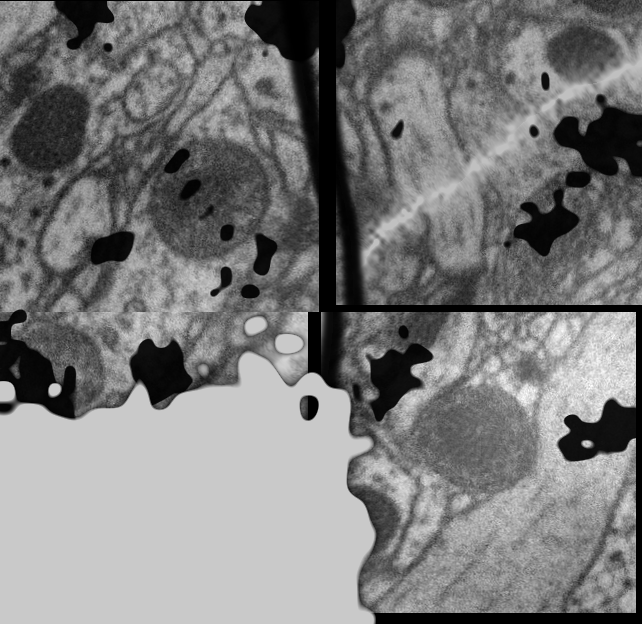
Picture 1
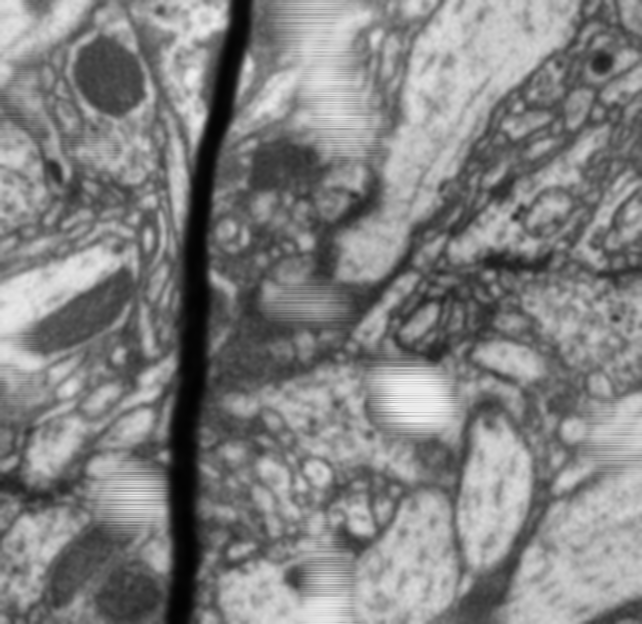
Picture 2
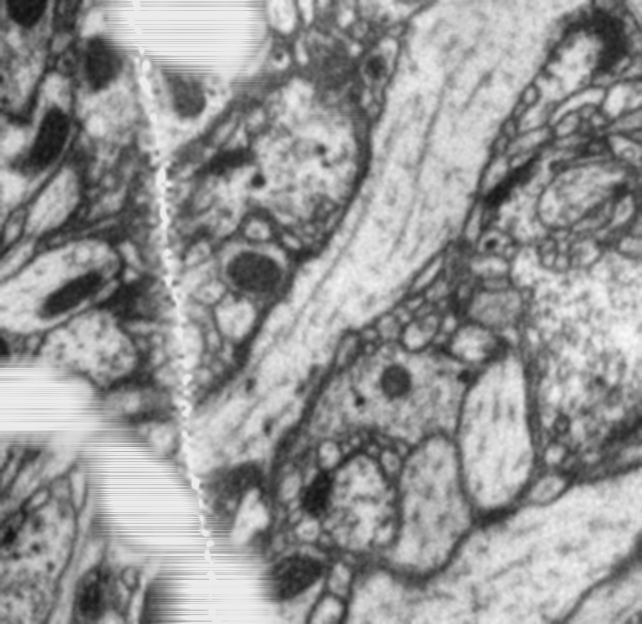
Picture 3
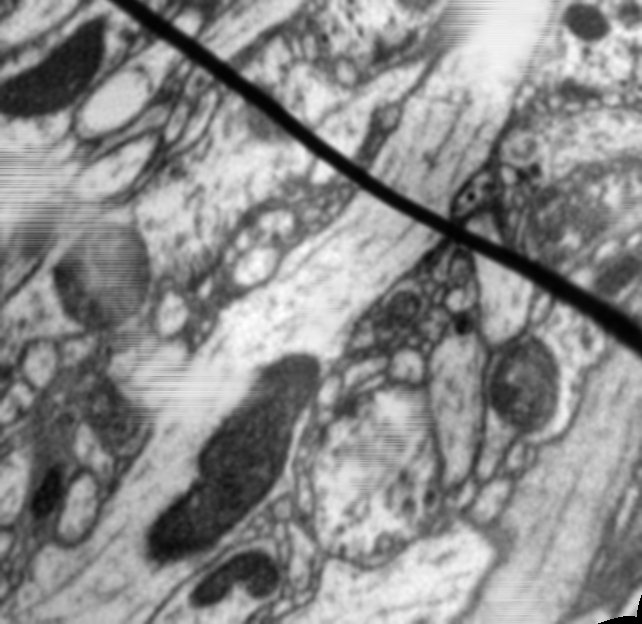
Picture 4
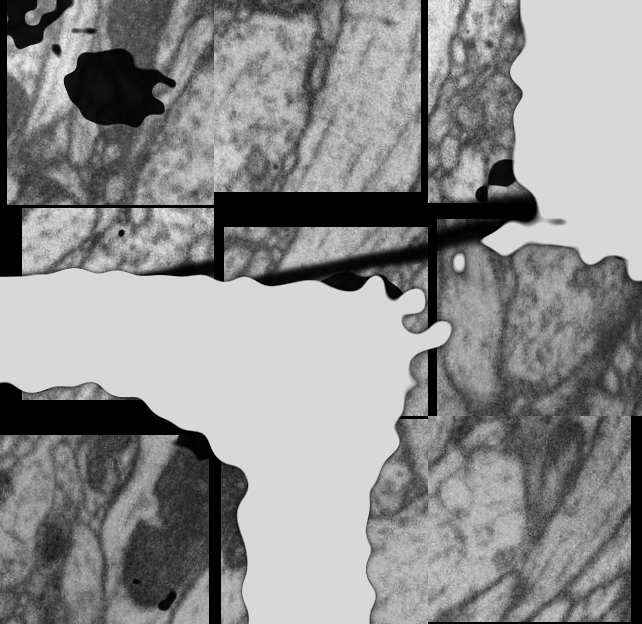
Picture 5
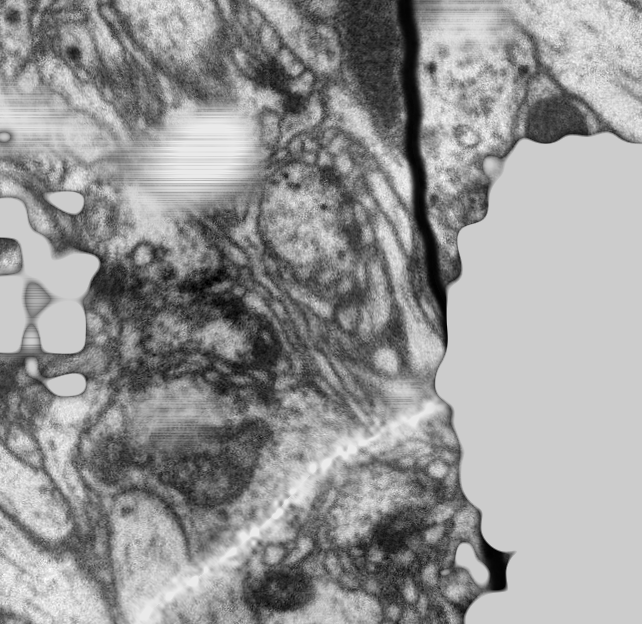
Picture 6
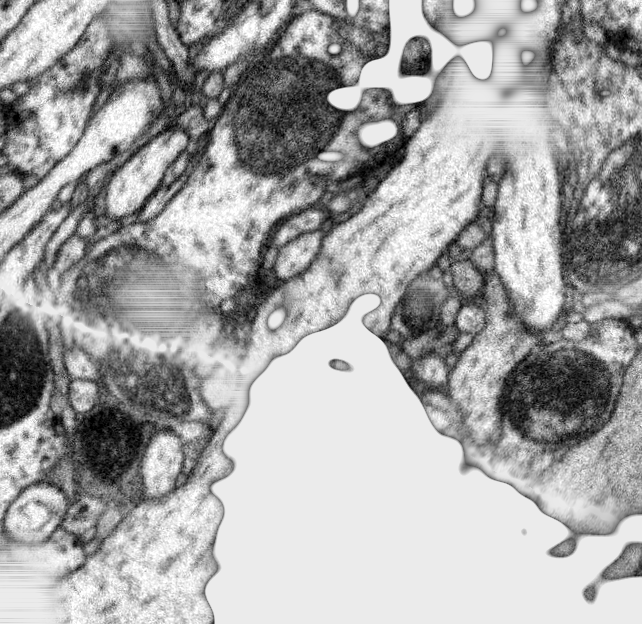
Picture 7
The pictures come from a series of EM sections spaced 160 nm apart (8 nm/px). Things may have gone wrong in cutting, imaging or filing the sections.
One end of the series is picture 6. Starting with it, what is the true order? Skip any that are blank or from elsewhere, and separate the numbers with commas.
6, 2, 3, 5, 4, 7, 1

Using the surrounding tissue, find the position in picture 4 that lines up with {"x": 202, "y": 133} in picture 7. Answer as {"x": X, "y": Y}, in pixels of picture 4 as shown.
{"x": 201, "y": 104}

